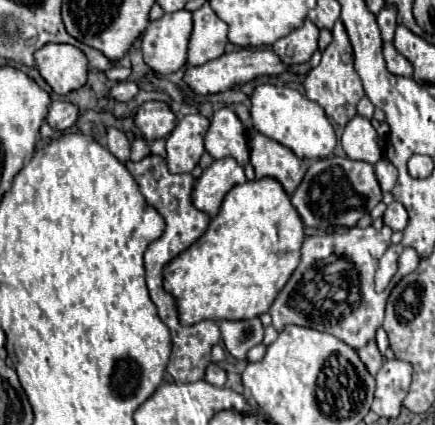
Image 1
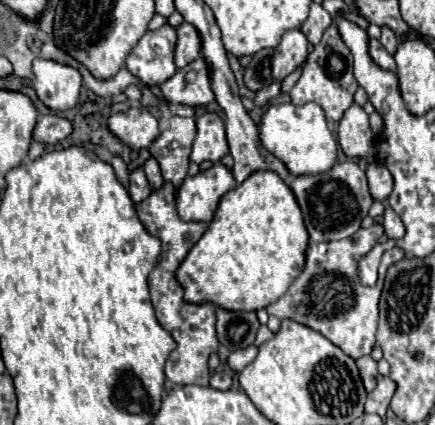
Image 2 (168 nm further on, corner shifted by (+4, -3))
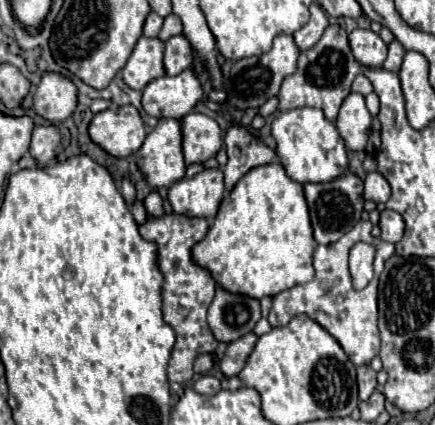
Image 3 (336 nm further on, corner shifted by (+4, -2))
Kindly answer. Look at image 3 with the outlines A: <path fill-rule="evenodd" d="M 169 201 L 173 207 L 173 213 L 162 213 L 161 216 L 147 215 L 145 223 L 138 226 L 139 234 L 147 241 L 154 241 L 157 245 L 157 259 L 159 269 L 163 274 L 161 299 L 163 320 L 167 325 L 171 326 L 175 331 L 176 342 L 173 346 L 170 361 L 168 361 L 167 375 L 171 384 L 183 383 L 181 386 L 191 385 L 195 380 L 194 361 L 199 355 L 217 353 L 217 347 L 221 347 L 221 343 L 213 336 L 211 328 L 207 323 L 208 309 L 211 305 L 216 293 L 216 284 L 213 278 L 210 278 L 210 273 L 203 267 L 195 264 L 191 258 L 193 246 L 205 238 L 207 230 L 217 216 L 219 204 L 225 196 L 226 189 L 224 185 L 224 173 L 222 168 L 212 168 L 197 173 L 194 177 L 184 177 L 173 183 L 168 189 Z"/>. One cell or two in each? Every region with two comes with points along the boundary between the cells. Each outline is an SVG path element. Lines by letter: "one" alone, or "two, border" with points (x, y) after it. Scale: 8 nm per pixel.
A: two, border (173, 212), (186, 218), (202, 217), (210, 221)

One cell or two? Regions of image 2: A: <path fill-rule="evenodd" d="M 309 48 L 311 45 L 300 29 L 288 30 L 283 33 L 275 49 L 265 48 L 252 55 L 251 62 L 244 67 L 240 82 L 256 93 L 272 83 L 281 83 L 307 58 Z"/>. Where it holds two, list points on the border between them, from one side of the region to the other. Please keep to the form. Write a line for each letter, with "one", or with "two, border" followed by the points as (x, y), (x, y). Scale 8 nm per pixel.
A: one

